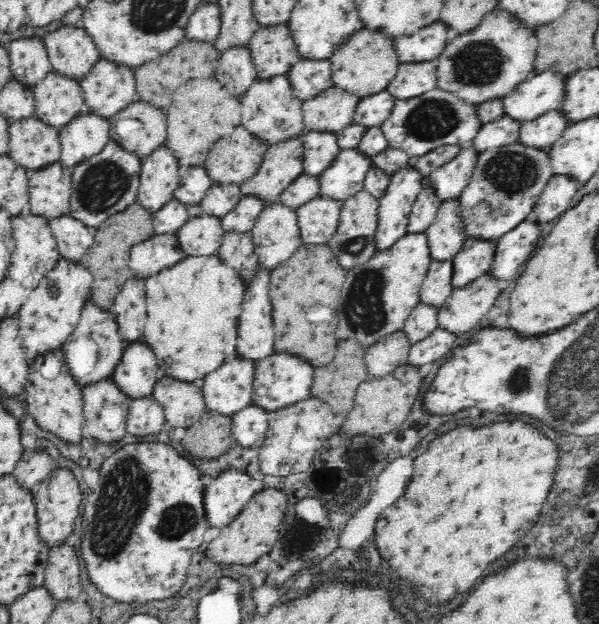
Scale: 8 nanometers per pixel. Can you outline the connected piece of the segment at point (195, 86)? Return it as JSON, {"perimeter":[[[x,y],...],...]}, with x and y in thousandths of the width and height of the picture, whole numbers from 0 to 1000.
{"perimeter":[[[342,127],[316,128],[311,141],[299,141],[295,160],[279,173],[279,237],[295,253],[299,266],[336,266],[346,253],[352,234],[366,224],[369,202],[389,196],[389,202],[402,202],[402,167],[379,154],[366,135],[342,135]]]}

